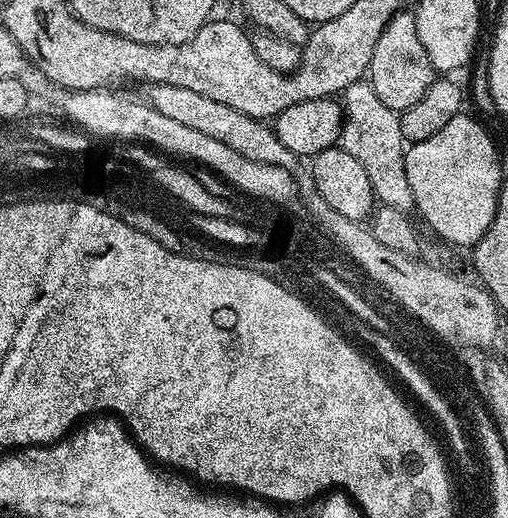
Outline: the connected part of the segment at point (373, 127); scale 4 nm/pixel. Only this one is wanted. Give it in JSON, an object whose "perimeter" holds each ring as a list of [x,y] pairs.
{"perimeter":[[[368,82],[352,84],[343,89],[342,107],[344,126],[340,129],[339,147],[362,162],[366,178],[370,178],[372,195],[380,204],[388,204],[392,208],[411,213],[414,205],[410,182],[406,179],[406,141],[399,115],[390,110],[390,106],[386,106],[386,102],[378,98],[378,94],[374,94],[371,83]]]}

